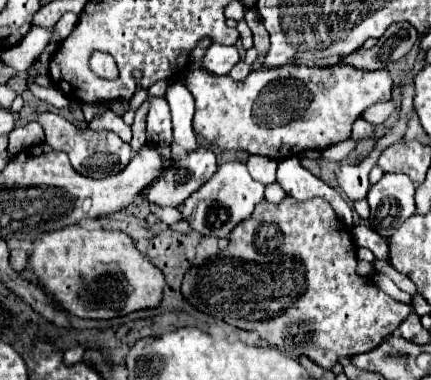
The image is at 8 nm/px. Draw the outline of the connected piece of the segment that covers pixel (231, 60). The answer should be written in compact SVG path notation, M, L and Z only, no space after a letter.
M210 45L204 59L202 59L202 69L210 71L212 75L228 75L230 69L240 61L240 53L236 47L226 47L226 45Z

